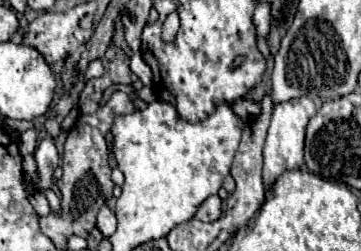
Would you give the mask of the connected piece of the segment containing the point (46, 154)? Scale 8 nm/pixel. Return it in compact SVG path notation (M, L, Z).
M44 138L38 144L34 156L36 156L36 162L38 162L38 188L50 188L52 186L54 168L60 162L60 156L58 156L58 150L54 146L54 140L52 138Z

